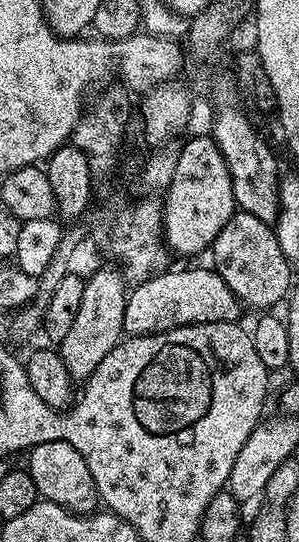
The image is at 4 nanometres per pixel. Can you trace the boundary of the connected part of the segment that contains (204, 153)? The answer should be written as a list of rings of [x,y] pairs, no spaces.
[[[211,136],[192,137],[180,146],[178,164],[174,166],[174,179],[163,194],[164,243],[173,254],[192,257],[195,253],[211,250],[214,239],[222,227],[237,212],[234,187],[226,159],[218,151]]]

